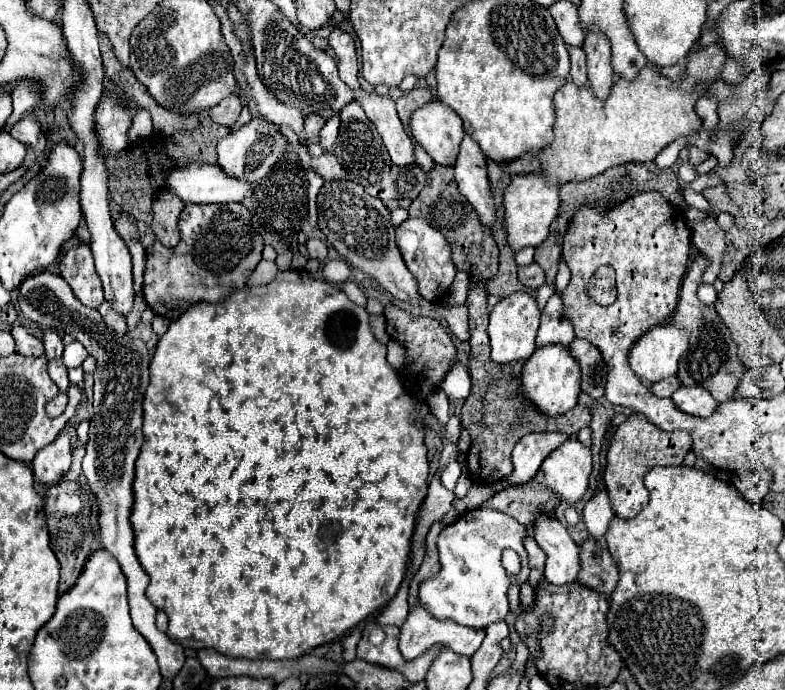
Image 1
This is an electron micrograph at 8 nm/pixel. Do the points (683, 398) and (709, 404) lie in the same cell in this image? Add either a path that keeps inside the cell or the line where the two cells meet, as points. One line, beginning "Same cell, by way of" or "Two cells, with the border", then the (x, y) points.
Same cell, by way of (684, 397), (690, 403)

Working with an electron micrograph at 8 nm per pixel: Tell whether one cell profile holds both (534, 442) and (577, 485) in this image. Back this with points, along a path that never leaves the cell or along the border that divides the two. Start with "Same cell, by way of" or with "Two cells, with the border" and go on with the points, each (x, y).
Two cells, with the border (534, 479), (543, 461), (570, 437)

